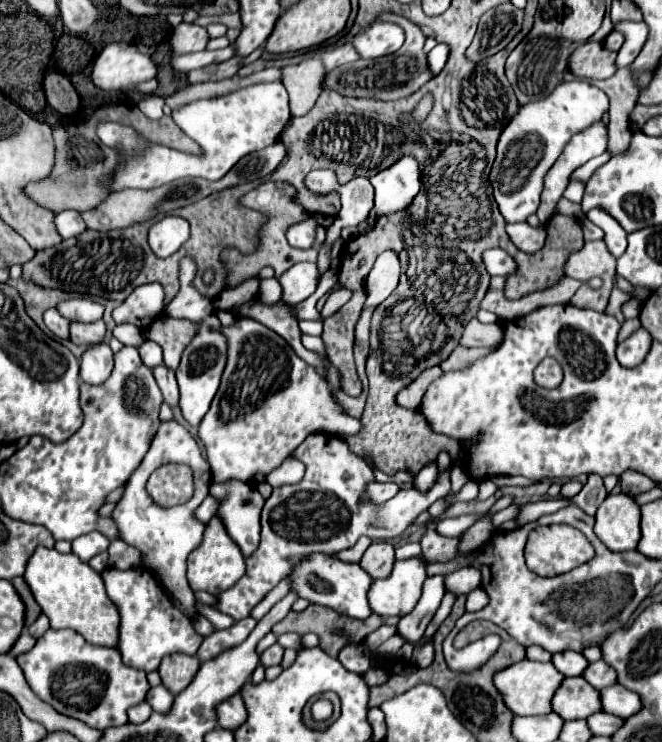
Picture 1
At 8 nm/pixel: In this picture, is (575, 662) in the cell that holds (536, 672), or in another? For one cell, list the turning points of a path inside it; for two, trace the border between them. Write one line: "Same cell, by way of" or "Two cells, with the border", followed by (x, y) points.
Two cells, with the border (550, 662), (555, 666), (555, 669), (557, 669), (557, 671), (560, 671), (564, 675), (564, 677)

